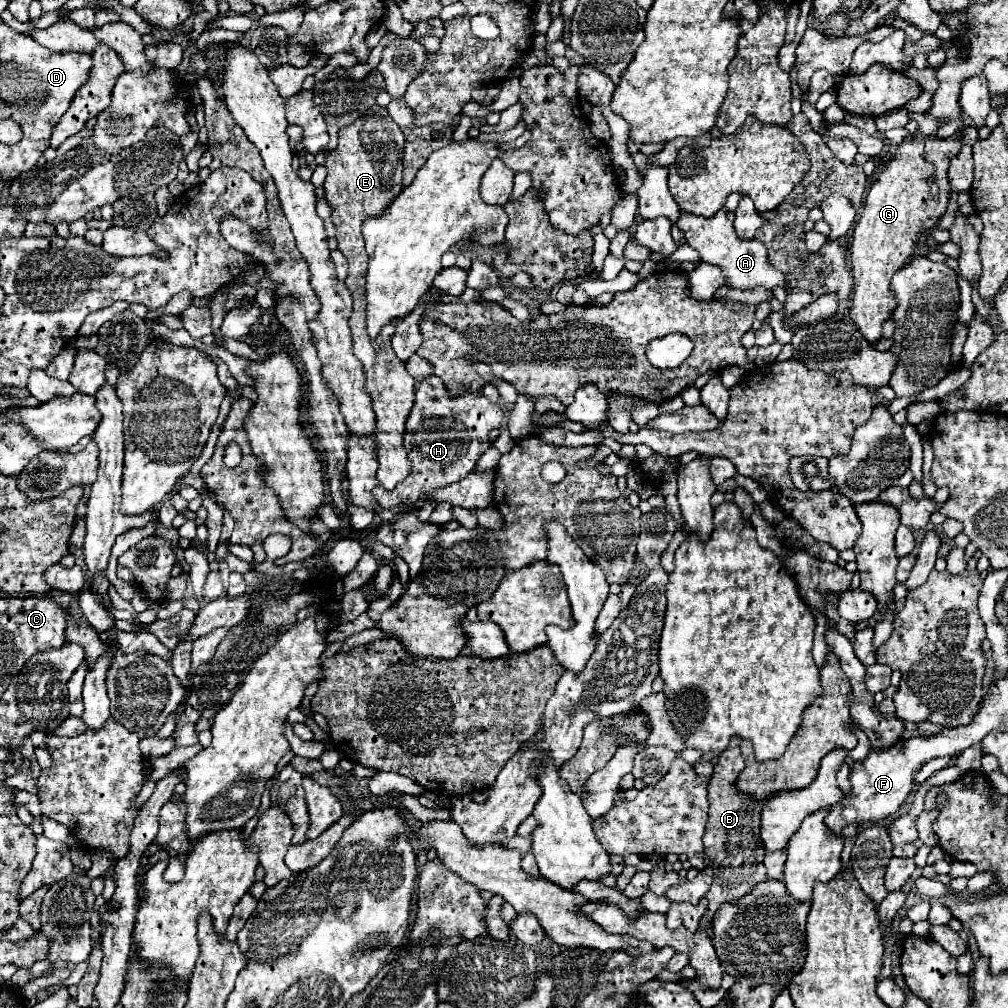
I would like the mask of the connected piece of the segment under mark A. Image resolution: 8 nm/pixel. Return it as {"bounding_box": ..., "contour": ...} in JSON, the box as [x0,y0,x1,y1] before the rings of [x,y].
{"bounding_box":[677,209,791,291],"contour":[[[727,209],[717,211],[713,217],[705,219],[705,217],[697,217],[691,213],[681,213],[681,221],[677,221],[677,227],[685,233],[687,243],[699,251],[701,261],[717,265],[727,281],[729,287],[735,289],[755,289],[755,287],[765,287],[769,291],[773,291],[775,287],[783,287],[783,289],[791,289],[791,283],[787,281],[787,277],[775,269],[769,261],[767,249],[761,241],[751,239],[739,239],[735,229],[733,229],[733,213]]]}

